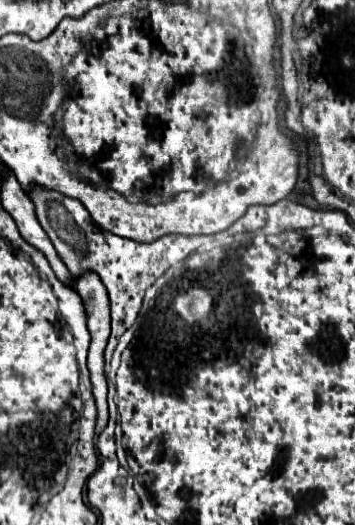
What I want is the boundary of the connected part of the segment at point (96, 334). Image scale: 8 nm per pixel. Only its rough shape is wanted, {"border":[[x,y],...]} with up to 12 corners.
{"border":[[88,271],[74,277],[88,317],[88,369],[98,407],[96,435],[108,423],[104,349],[110,301],[104,283]]}

